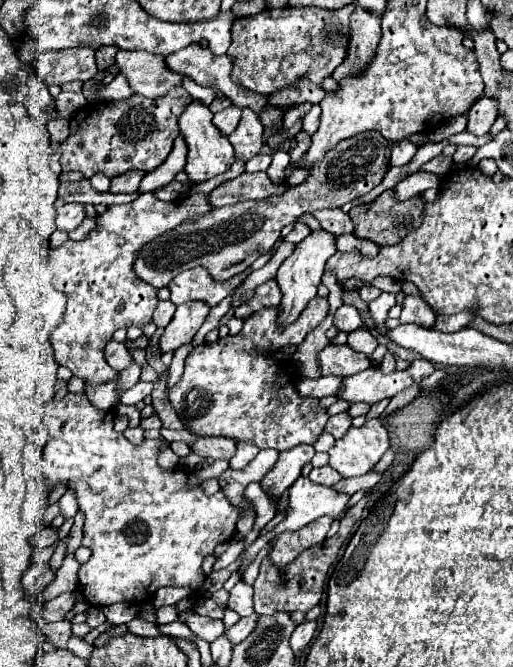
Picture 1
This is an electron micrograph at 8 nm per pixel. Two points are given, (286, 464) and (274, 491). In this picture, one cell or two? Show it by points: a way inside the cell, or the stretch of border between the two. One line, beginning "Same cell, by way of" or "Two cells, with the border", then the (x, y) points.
Same cell, by way of (278, 480)

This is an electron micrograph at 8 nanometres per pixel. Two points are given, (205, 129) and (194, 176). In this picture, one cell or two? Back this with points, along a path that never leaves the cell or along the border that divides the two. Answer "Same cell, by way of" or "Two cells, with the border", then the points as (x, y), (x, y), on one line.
Same cell, by way of (205, 152)

